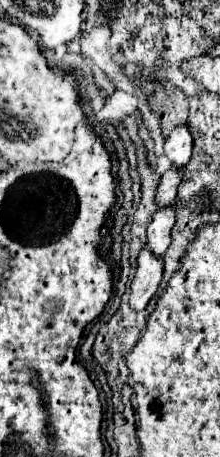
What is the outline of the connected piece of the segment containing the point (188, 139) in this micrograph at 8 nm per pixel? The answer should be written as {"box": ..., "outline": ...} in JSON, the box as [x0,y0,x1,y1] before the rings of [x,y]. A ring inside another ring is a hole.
{"box":[164,126,192,168],"outline":[[[180,126],[170,132],[170,136],[164,142],[164,154],[172,162],[172,168],[184,168],[190,160],[192,152],[192,136],[188,132],[188,126]]]}

